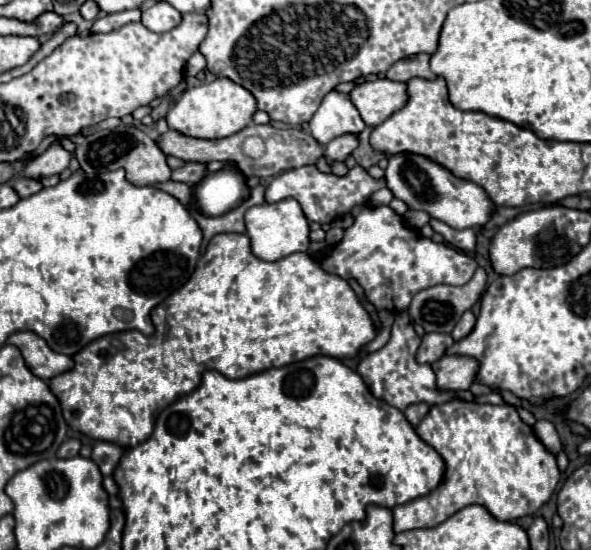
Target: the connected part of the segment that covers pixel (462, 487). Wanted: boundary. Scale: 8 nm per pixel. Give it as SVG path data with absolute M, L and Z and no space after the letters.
M447 401L433 405L415 431L443 457L445 475L429 497L393 509L395 533L435 527L467 505L483 505L499 521L535 515L559 483L555 455L543 447L535 431L519 419L517 409L511 405Z

